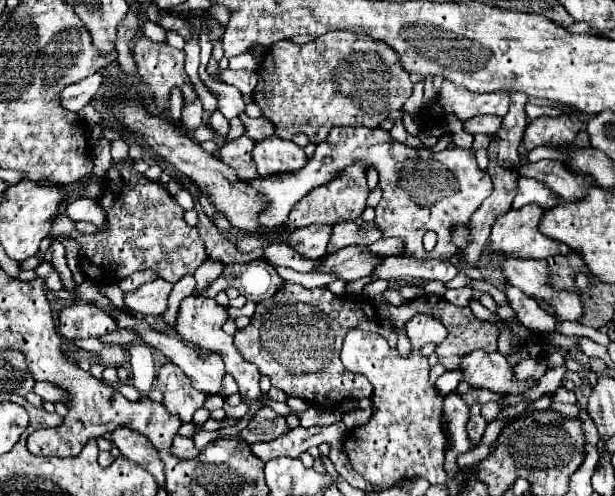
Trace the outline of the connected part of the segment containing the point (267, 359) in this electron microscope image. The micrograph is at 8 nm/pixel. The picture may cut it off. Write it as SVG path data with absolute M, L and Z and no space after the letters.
M286 283L284 291L280 291L276 299L266 299L264 303L258 303L250 325L236 331L234 345L246 361L254 363L262 375L268 375L272 379L274 387L286 391L292 397L300 397L316 407L338 407L348 397L362 399L372 395L370 381L364 375L354 375L346 371L340 363L340 347L342 347L342 339L346 331L352 327L368 329L368 331L384 335L390 345L396 345L396 331L386 329L376 319L376 315L366 315L366 311L372 311L372 303L368 303L364 295L356 295L356 299L348 297L346 301L344 297L336 297L334 293L330 293L326 287L306 289L296 283Z

